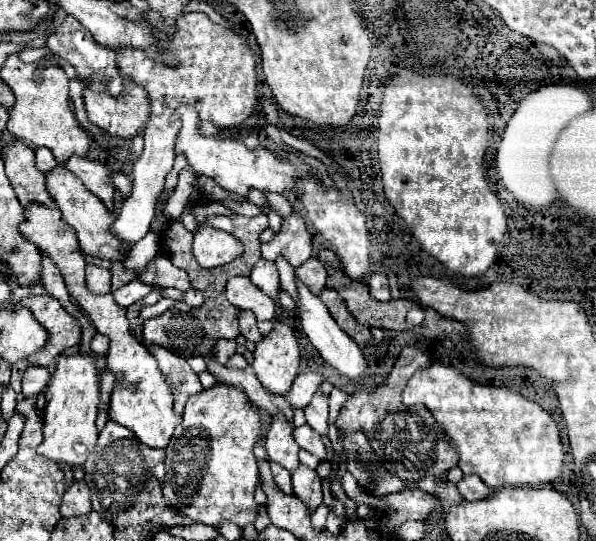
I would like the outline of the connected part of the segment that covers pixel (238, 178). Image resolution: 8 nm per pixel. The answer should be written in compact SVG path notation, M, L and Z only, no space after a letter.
M178 107L176 115L182 119L182 131L176 139L176 151L184 153L188 163L198 175L208 175L212 177L222 189L232 191L236 195L248 195L250 187L256 187L260 191L274 191L274 193L284 193L284 191L294 191L296 189L296 177L302 175L312 175L312 169L308 165L292 165L278 161L272 151L264 147L256 147L254 151L248 149L240 141L232 139L216 139L216 137L204 137L198 133L198 115L194 115L192 107Z

